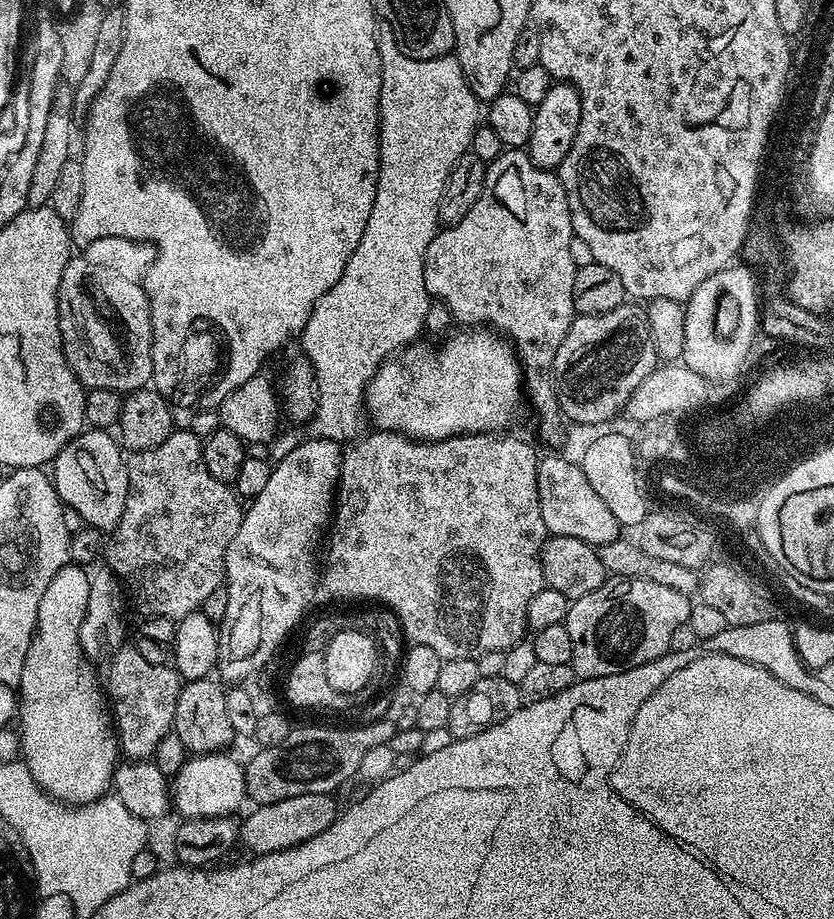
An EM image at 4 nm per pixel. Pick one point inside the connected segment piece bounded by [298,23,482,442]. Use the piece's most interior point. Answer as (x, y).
(428, 114)

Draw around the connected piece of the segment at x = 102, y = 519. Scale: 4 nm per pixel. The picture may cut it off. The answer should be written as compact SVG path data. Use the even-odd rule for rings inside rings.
M85 430L74 437L56 455L50 475L61 504L65 508L78 510L85 525L101 530L111 530L118 526L122 510L126 510L128 465L125 453L111 431Z

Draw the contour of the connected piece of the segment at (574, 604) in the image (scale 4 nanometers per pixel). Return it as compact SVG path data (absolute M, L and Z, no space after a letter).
M629 576L605 579L604 584L598 586L598 590L573 600L568 605L568 616L563 623L566 626L566 630L570 630L570 643L574 645L574 654L571 662L572 669L576 671L579 679L593 680L594 678L602 678L610 674L622 674L622 670L634 670L634 666L642 666L642 662L650 662L654 658L664 656L670 650L670 638L674 634L674 630L678 630L678 626L682 623L688 622L688 615L691 609L692 604L689 597L683 596L678 590L670 590L670 586L661 586L659 582L646 582L642 578L630 578Z

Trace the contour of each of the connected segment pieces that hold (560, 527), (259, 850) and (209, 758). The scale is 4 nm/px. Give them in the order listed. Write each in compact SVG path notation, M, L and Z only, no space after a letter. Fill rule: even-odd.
M548 456L541 459L538 463L538 506L542 510L542 522L545 529L551 535L565 536L566 538L578 538L582 542L599 546L606 542L614 542L621 539L622 526L614 518L614 514L610 514L606 510L606 504L602 502L602 498L598 498L598 494L594 491L594 486L590 486L590 482L586 482L586 474L584 469L580 467L575 459L567 460L564 456Z
M298 794L298 798L282 798L282 802L261 804L253 807L252 813L243 818L239 825L239 843L249 848L252 856L265 856L278 850L286 850L290 846L298 846L310 842L310 838L318 838L322 830L326 830L338 815L335 795Z
M227 751L206 752L193 755L184 765L182 770L174 778L174 787L171 789L170 796L174 801L174 808L181 812L184 818L210 819L215 816L232 816L240 808L240 803L245 803L248 795L248 779L244 777L245 765L239 764L232 756L227 756Z

